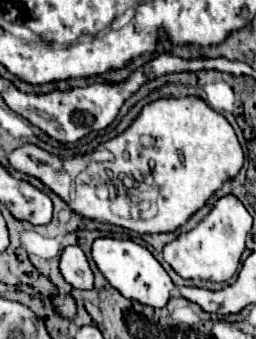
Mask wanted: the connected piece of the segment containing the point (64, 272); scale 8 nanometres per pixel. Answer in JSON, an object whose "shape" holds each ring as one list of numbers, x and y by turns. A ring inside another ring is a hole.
{"shape":[[78,245,62,249,58,269,60,269,60,275,64,277,64,281,70,283,72,287,92,289,92,271,90,271,86,255,82,253,82,249]]}

